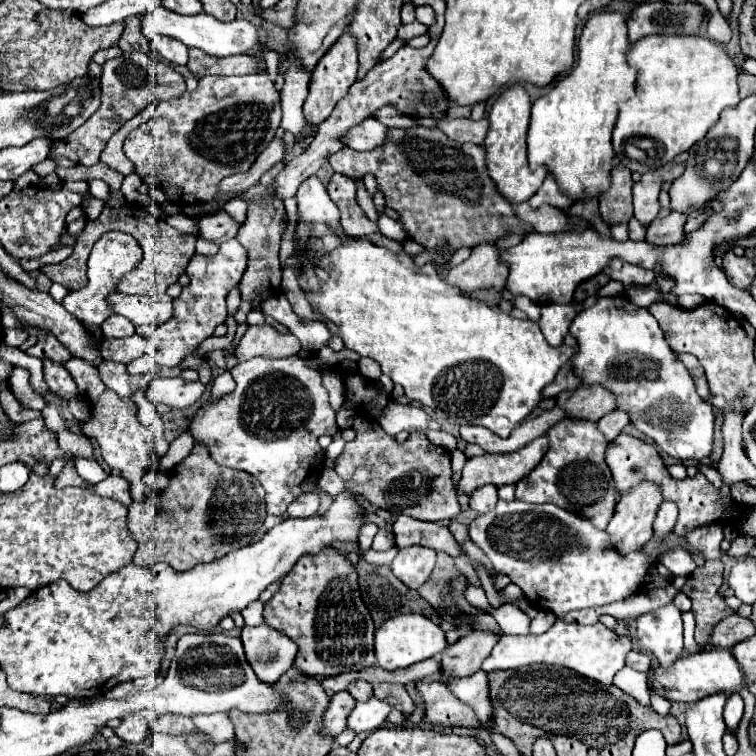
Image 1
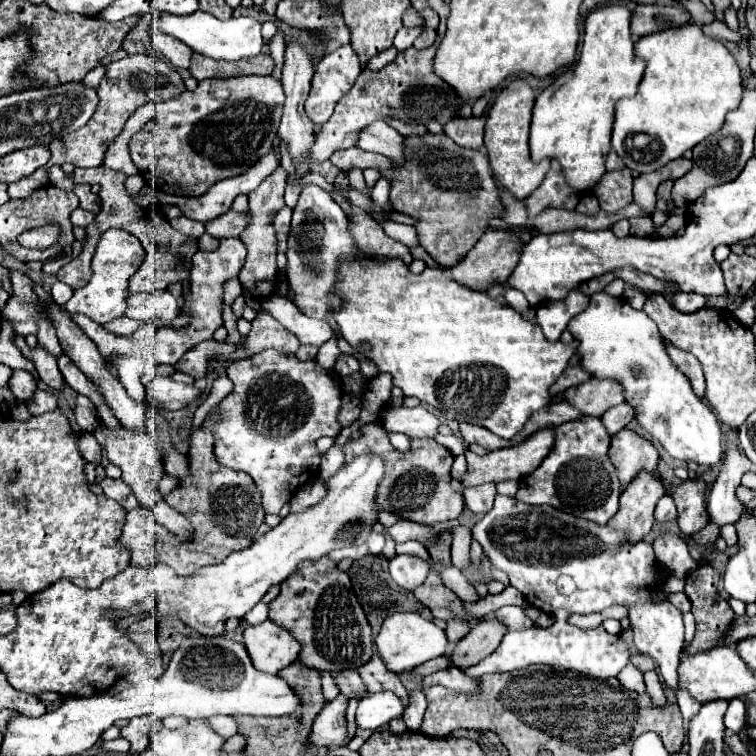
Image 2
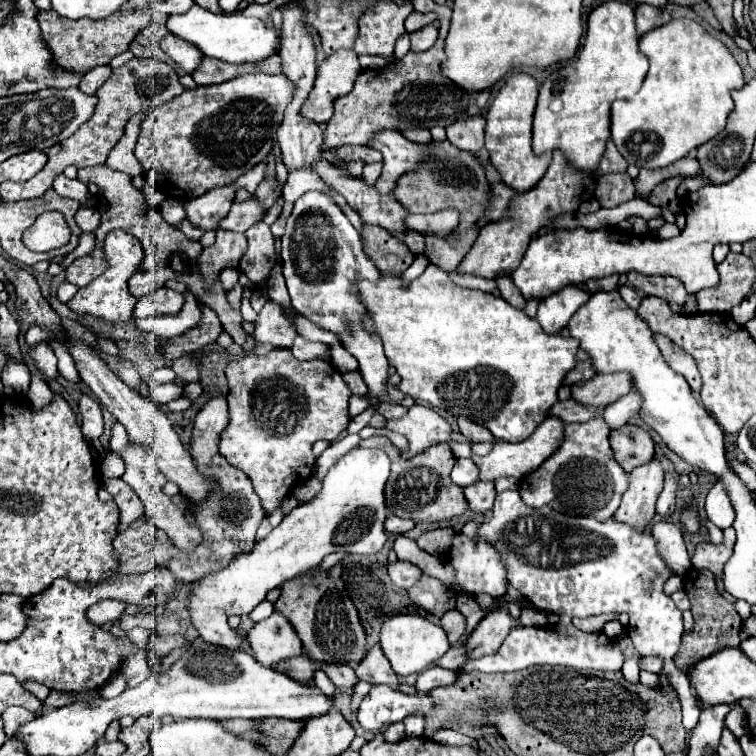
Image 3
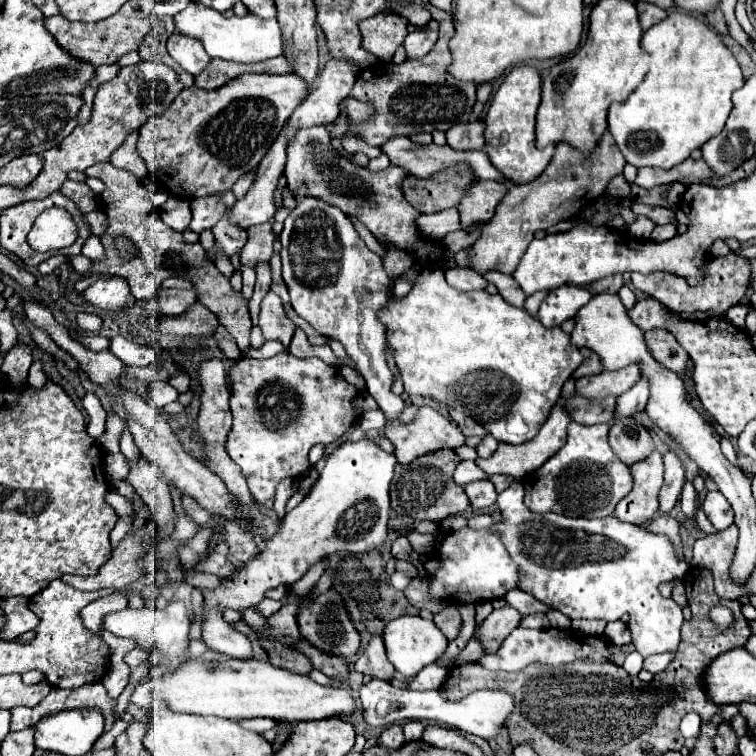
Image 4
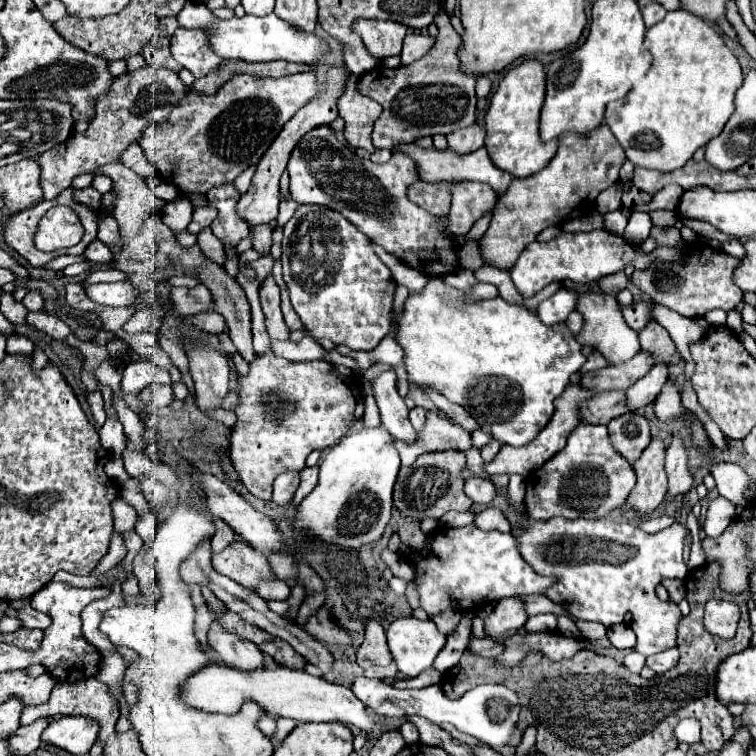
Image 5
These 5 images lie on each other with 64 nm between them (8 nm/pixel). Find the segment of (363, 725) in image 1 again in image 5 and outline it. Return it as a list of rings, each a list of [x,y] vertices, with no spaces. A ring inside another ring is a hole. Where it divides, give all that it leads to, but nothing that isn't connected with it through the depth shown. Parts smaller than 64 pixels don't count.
[[[360,676],[352,684],[352,692],[370,708],[380,720],[388,718],[404,718],[404,716],[422,716],[428,718],[434,724],[452,724],[460,732],[466,732],[470,736],[476,736],[478,740],[486,742],[492,748],[508,744],[508,734],[516,730],[518,714],[520,714],[520,700],[518,696],[502,686],[502,684],[486,684],[478,686],[470,692],[466,692],[458,700],[450,700],[444,696],[440,686],[428,686],[420,690],[400,690],[390,684],[384,684],[378,678],[366,678]]]

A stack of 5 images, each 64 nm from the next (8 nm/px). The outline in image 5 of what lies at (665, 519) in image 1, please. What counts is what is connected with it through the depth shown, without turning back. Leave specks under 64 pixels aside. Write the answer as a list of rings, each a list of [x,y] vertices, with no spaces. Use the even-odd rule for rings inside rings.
[[[680,436],[672,438],[670,448],[666,450],[666,474],[668,474],[668,492],[664,502],[672,502],[678,494],[688,494],[694,488],[692,476],[686,466],[686,450]]]

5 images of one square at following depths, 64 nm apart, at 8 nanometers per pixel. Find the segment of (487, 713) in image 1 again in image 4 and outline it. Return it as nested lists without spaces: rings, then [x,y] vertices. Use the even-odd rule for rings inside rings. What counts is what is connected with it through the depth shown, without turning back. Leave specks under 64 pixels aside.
[[[430,664],[428,668],[424,668],[410,684],[408,689],[411,690],[432,690],[432,688],[440,688],[444,684],[444,680],[448,680],[448,668],[440,666],[440,664]]]

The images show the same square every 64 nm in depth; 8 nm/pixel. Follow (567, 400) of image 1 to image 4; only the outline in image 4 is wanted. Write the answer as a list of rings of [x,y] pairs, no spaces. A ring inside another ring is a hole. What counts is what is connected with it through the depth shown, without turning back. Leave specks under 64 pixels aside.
[[[632,364],[622,370],[614,372],[600,372],[594,376],[586,376],[576,380],[576,392],[578,396],[592,398],[592,400],[604,400],[604,396],[620,396],[626,390],[630,390],[640,380],[638,366]]]

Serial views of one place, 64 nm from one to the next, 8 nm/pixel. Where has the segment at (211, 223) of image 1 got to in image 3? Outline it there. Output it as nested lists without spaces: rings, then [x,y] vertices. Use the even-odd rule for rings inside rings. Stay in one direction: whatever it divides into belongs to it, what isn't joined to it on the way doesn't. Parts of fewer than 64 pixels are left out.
[[[254,198],[242,202],[242,204],[232,204],[228,216],[224,220],[220,220],[218,228],[224,230],[232,230],[232,232],[246,232],[252,224],[260,222],[266,216],[266,210],[262,208],[262,204]]]

